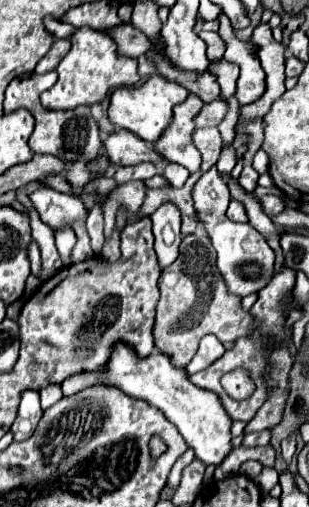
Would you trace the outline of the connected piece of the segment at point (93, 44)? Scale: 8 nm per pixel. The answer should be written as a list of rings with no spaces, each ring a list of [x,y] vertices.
[[[76,29],[70,37],[70,51],[58,65],[58,81],[52,89],[44,91],[40,103],[44,109],[74,109],[78,105],[94,105],[100,103],[110,89],[130,87],[136,85],[138,75],[138,61],[118,55],[116,43],[108,33],[100,33],[94,29]]]

